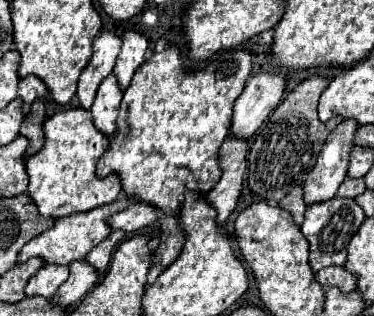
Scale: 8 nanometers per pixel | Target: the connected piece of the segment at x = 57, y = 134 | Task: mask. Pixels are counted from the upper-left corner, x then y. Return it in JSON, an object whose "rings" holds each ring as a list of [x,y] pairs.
{"rings":[[[69,108],[53,114],[45,122],[45,144],[43,148],[27,160],[29,174],[29,196],[37,204],[43,216],[63,218],[75,212],[87,212],[91,208],[113,202],[121,192],[121,178],[109,174],[97,178],[97,160],[109,148],[111,136],[99,132],[93,126],[91,112],[85,108]]]}

